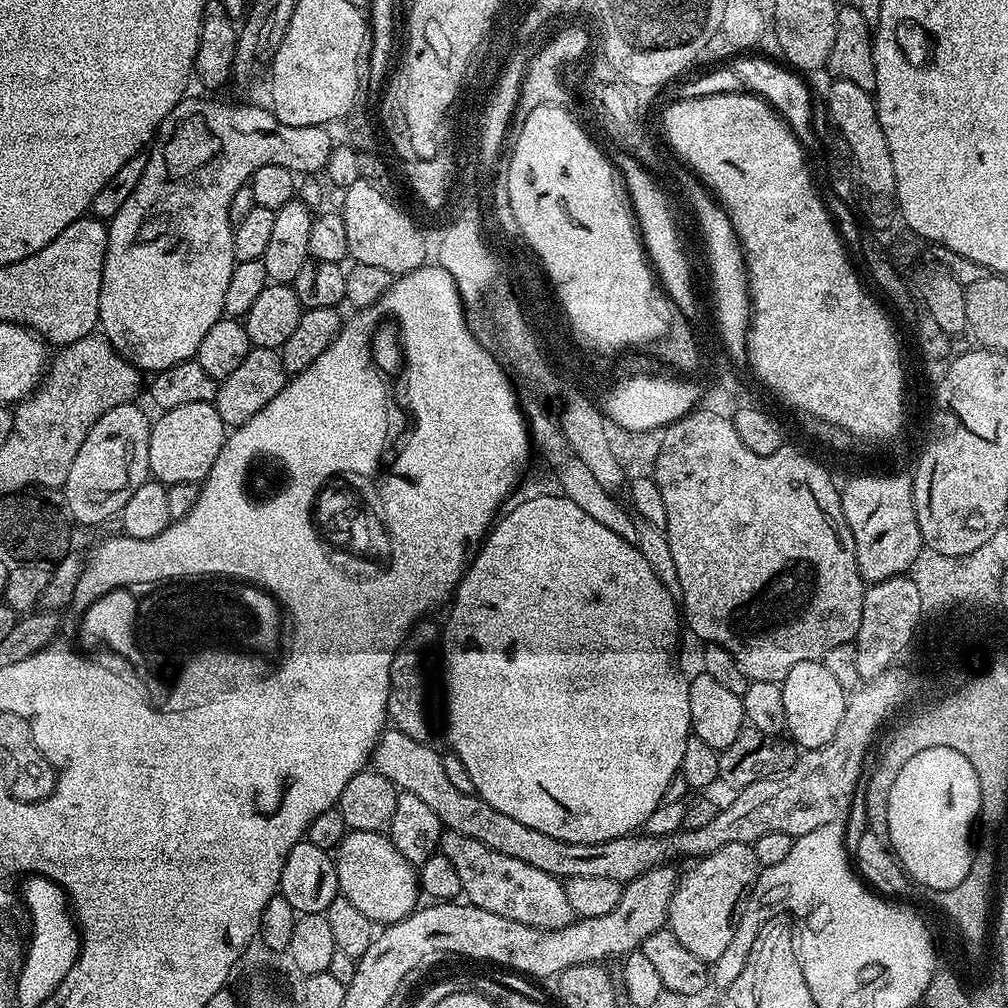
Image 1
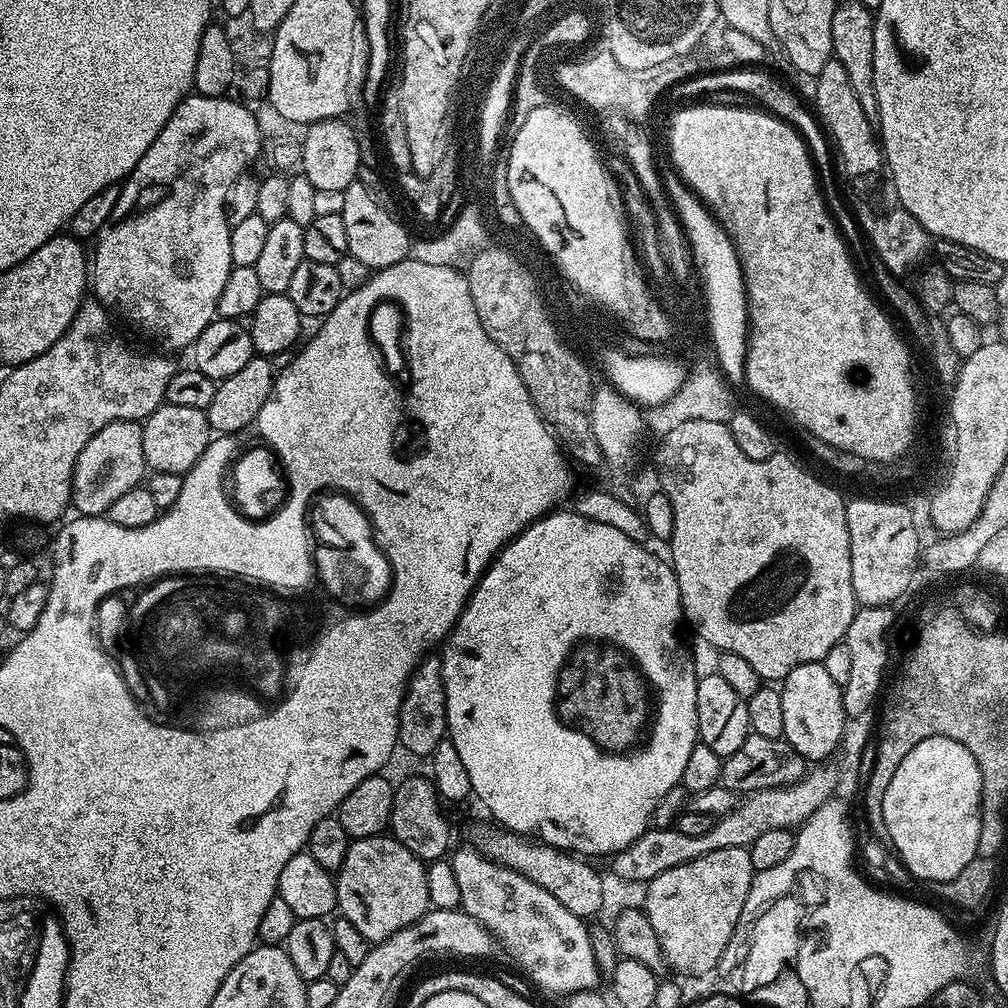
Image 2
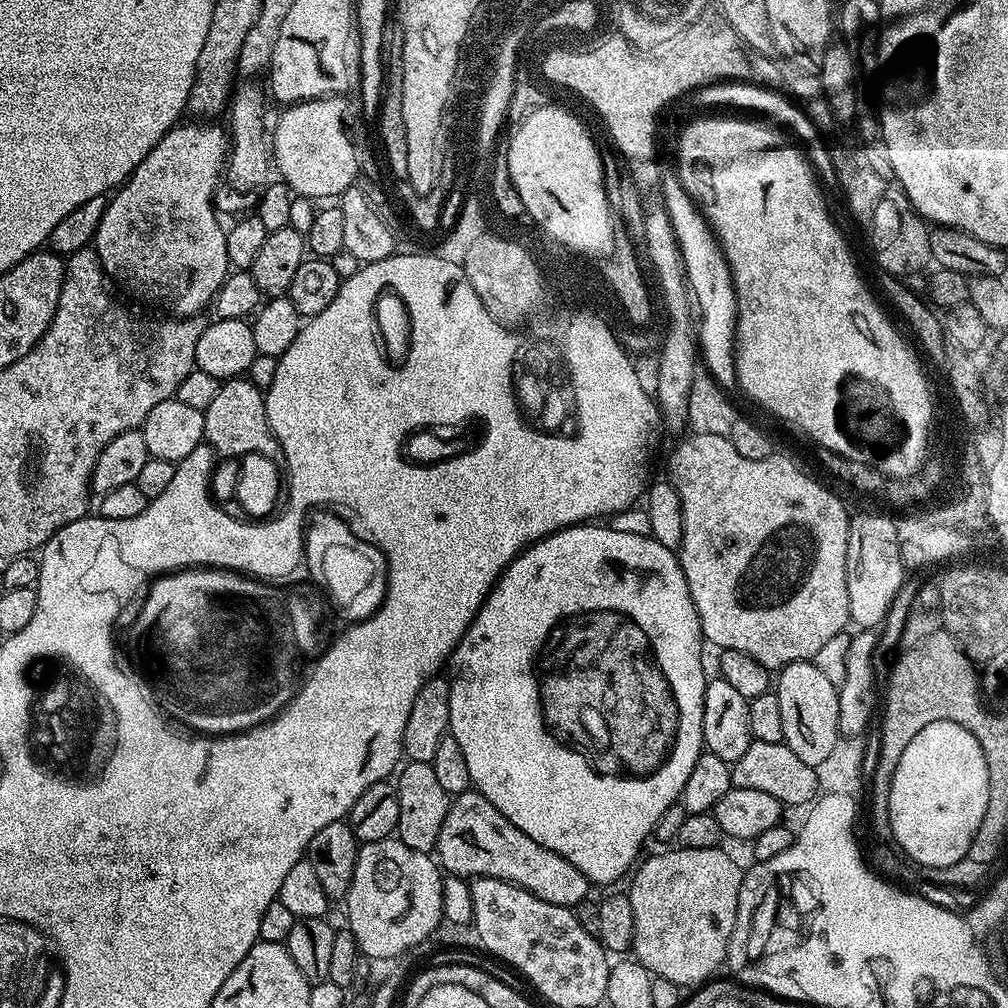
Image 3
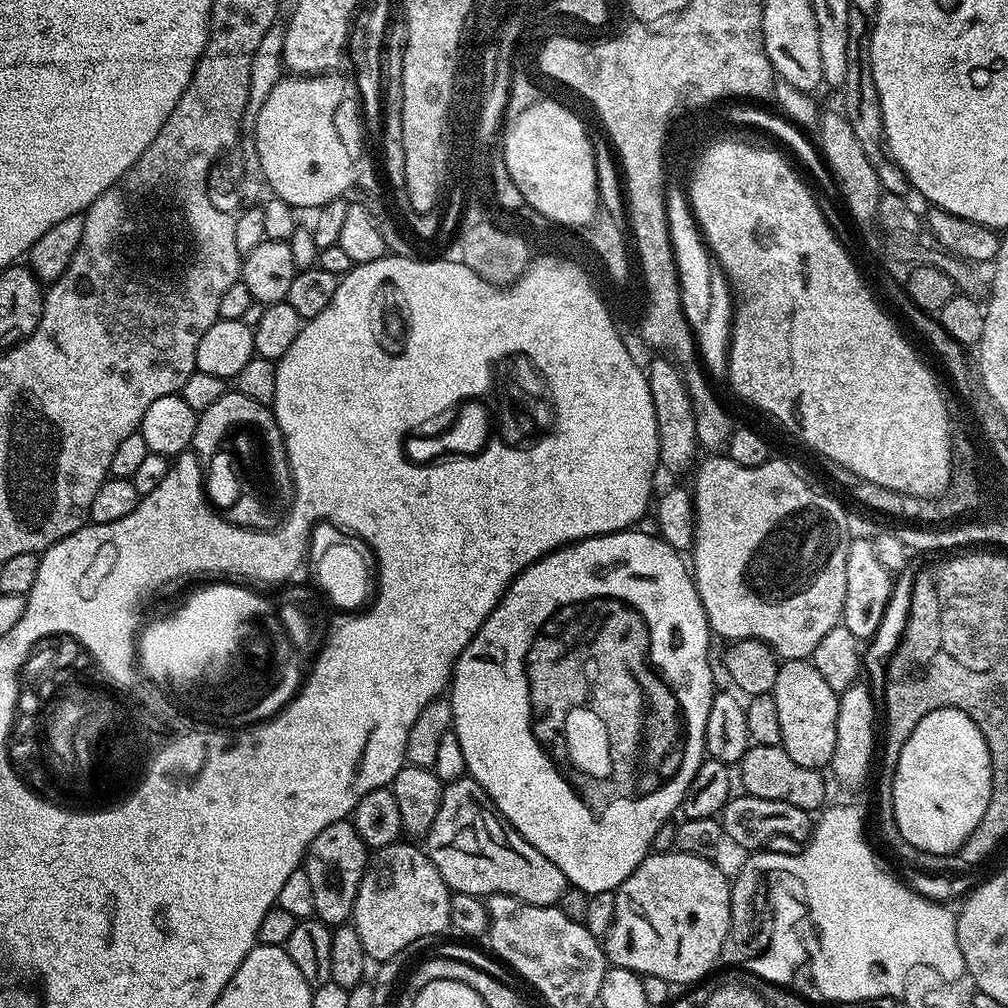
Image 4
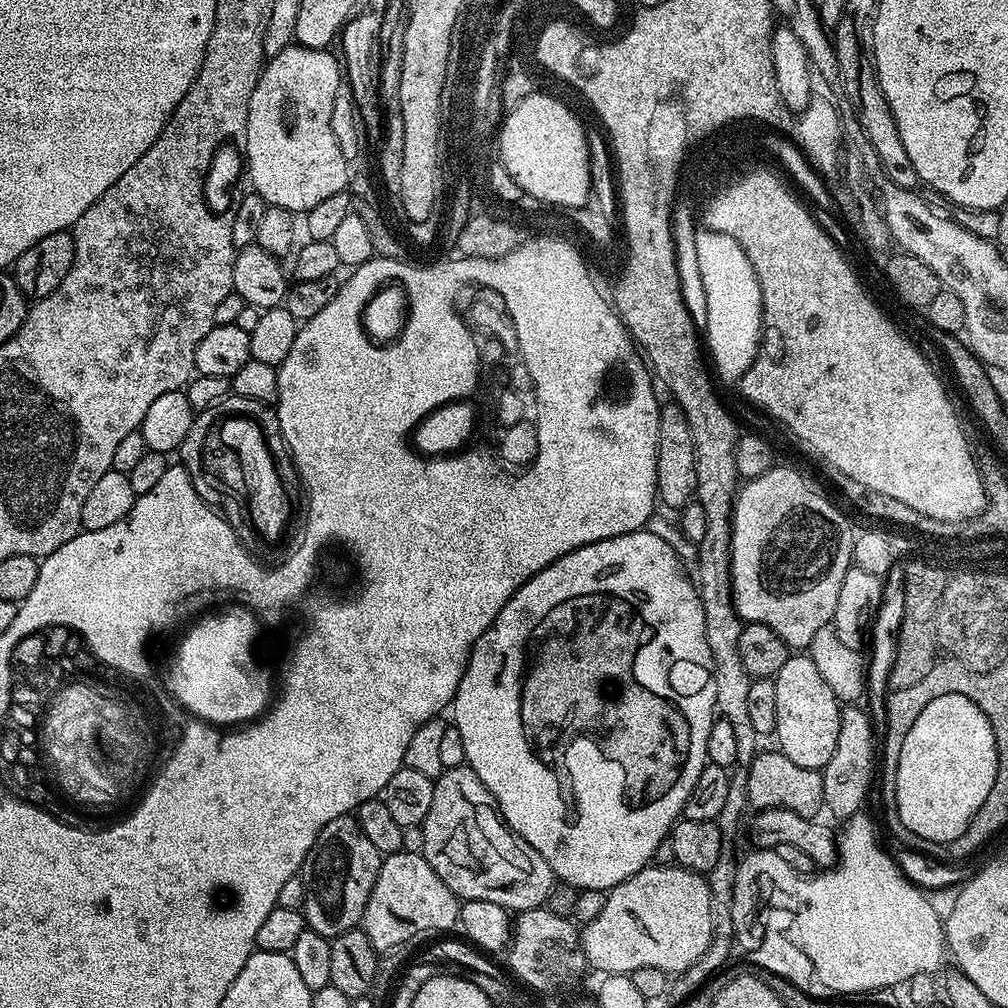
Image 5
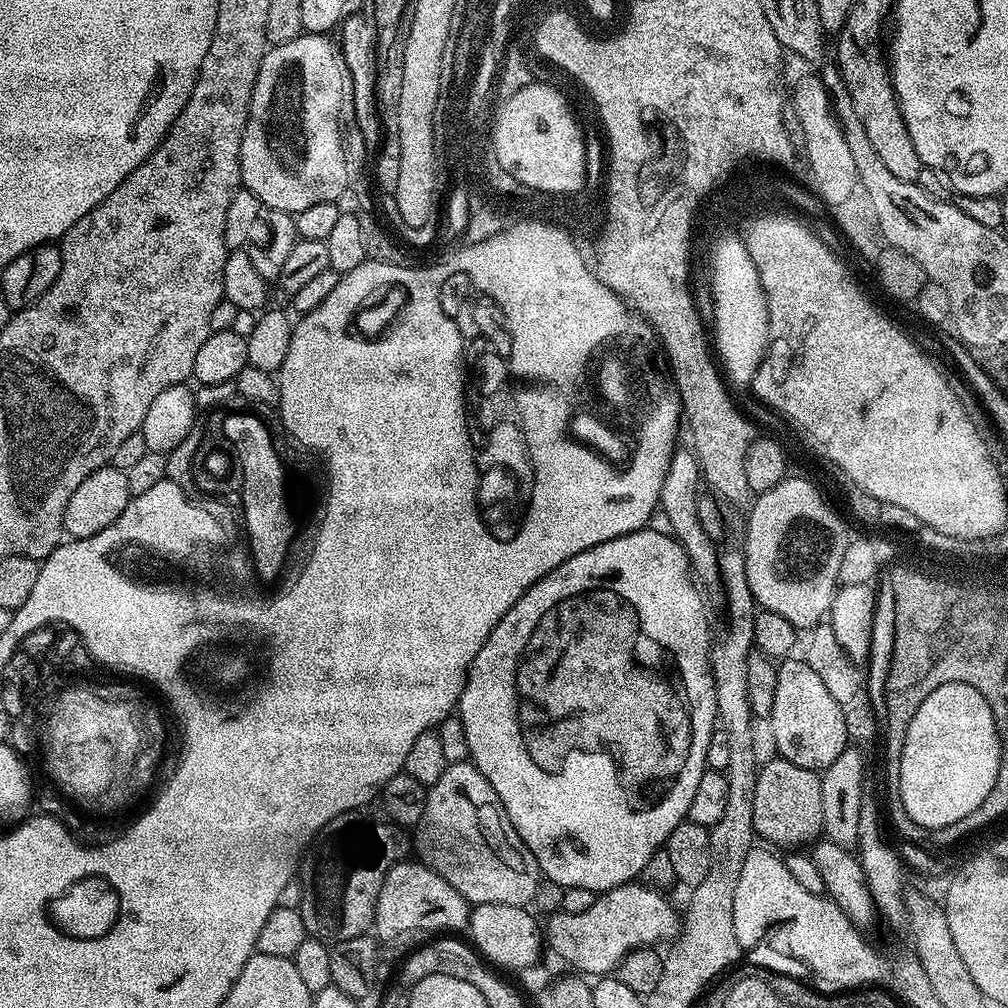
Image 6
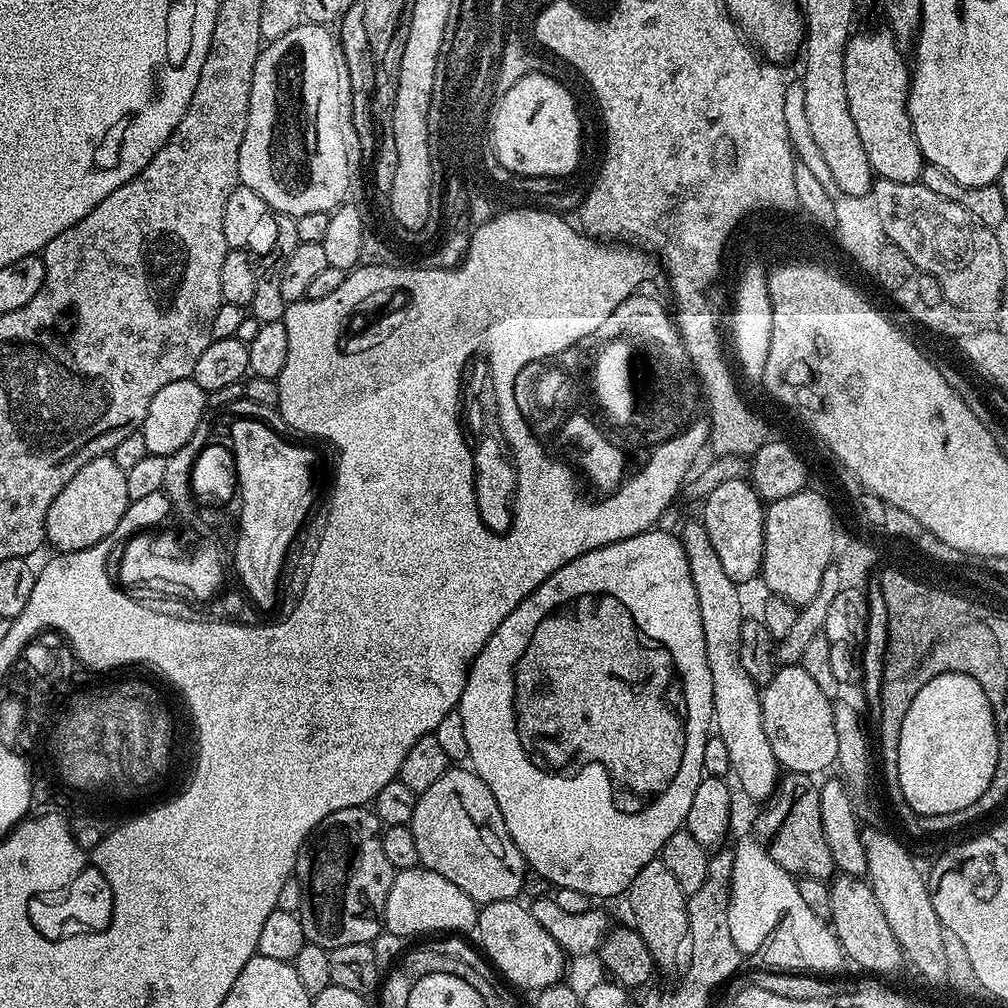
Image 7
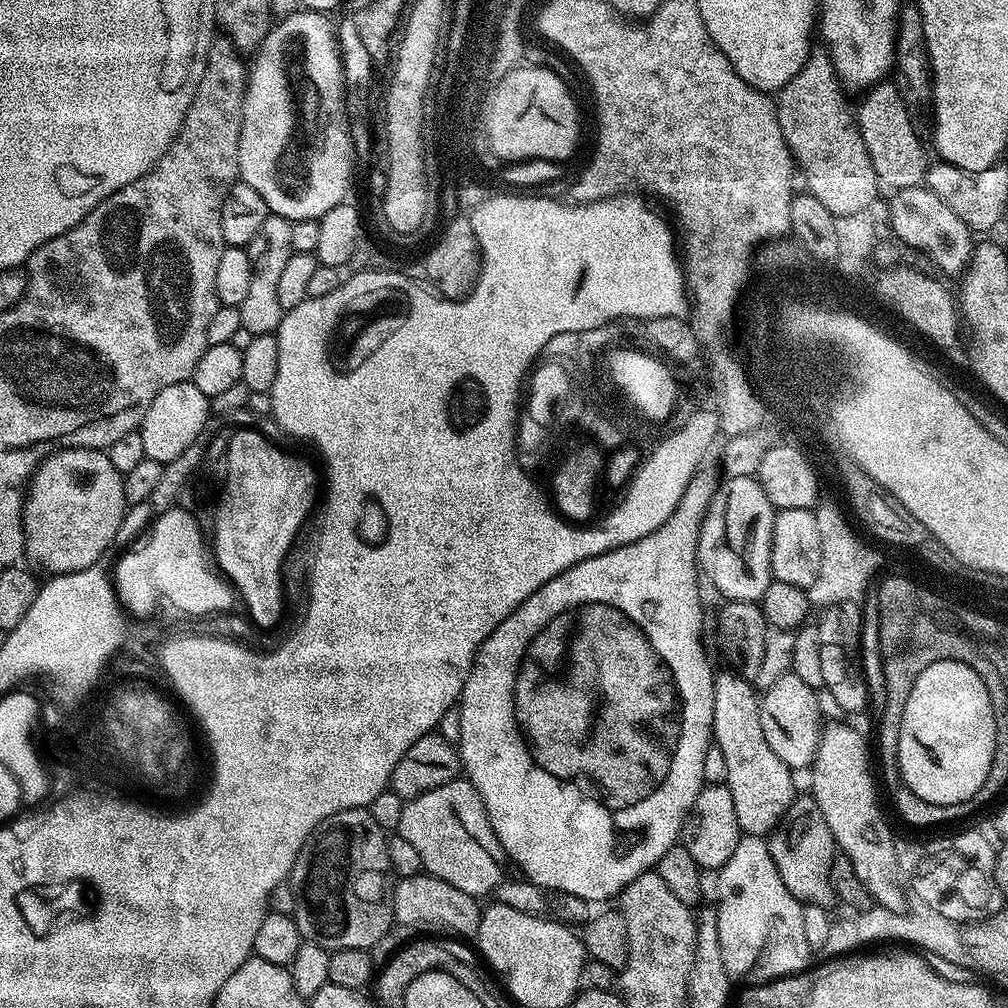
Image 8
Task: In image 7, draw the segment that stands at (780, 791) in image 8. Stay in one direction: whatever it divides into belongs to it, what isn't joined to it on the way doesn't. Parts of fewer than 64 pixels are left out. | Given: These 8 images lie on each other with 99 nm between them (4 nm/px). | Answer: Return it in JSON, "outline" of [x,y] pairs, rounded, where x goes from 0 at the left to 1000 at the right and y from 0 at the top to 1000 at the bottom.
{"outline":[[[693,515],[683,516],[679,525],[673,528],[675,541],[679,543],[681,558],[685,562],[685,577],[688,577],[688,589],[692,589],[692,609],[696,609],[696,629],[700,637],[700,657],[704,661],[704,673],[706,674],[706,709],[708,711],[709,729],[720,736],[724,747],[726,766],[734,777],[734,782],[746,794],[761,795],[766,789],[776,769],[776,763],[768,752],[768,744],[764,744],[764,732],[760,732],[760,724],[756,716],[756,700],[754,699],[754,687],[752,681],[740,669],[740,661],[734,656],[734,622],[740,614],[738,599],[734,596],[734,587],[731,576],[720,569],[712,549],[708,546],[708,538],[704,538],[704,530],[698,525]]]}

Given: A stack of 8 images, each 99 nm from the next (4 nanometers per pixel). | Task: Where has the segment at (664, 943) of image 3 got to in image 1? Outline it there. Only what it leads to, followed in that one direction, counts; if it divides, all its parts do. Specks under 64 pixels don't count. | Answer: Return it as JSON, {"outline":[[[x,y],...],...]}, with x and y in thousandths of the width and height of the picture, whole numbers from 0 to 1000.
{"outline":[[[725,837],[708,847],[691,852],[683,866],[674,870],[663,900],[662,920],[685,942],[699,954],[709,954],[720,946],[720,938],[730,930],[732,907],[742,896],[750,871],[756,862],[744,837]]]}

